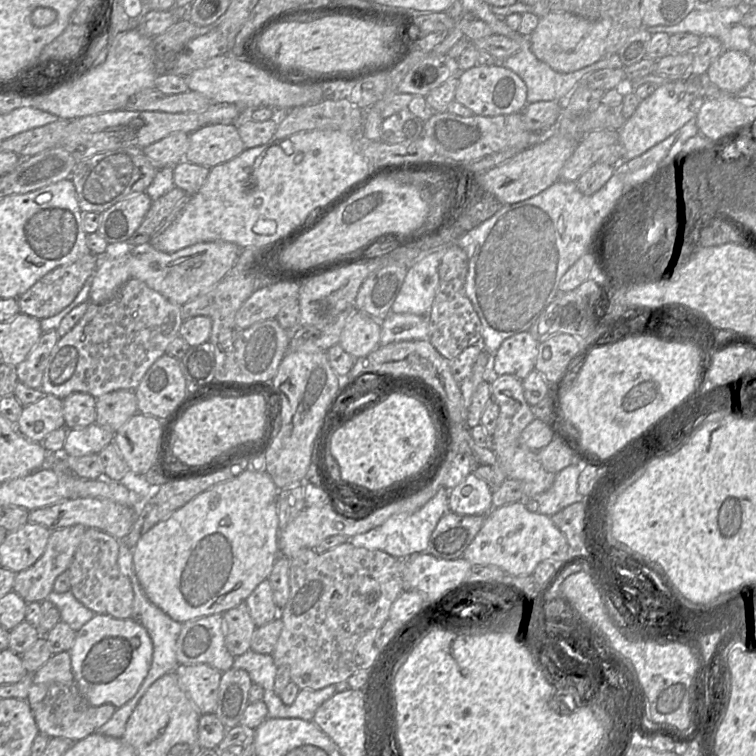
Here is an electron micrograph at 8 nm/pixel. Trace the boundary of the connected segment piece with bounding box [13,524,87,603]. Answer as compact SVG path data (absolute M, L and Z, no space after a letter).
M76 524L51 531L45 552L40 559L28 569L16 573L13 592L20 595L27 603L42 602L47 599L53 591L56 578L68 570L86 529L84 525Z

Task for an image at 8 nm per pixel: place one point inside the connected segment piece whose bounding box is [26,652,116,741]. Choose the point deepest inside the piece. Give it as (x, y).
(60, 711)

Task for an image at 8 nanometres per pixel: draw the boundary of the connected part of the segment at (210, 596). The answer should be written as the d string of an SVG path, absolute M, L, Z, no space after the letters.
M245 470L238 476L226 482L203 491L185 505L174 511L167 519L158 522L150 528L137 541L133 548L133 566L138 581L147 598L155 606L163 610L173 620L185 623L216 613L224 613L245 602L253 590L264 580L268 579L276 559L279 557L279 518L277 512L277 500L279 489L274 484L267 472Z

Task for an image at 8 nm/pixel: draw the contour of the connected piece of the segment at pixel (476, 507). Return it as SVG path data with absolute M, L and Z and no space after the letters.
M470 473L448 493L449 510L458 515L486 516L492 508L492 489Z

